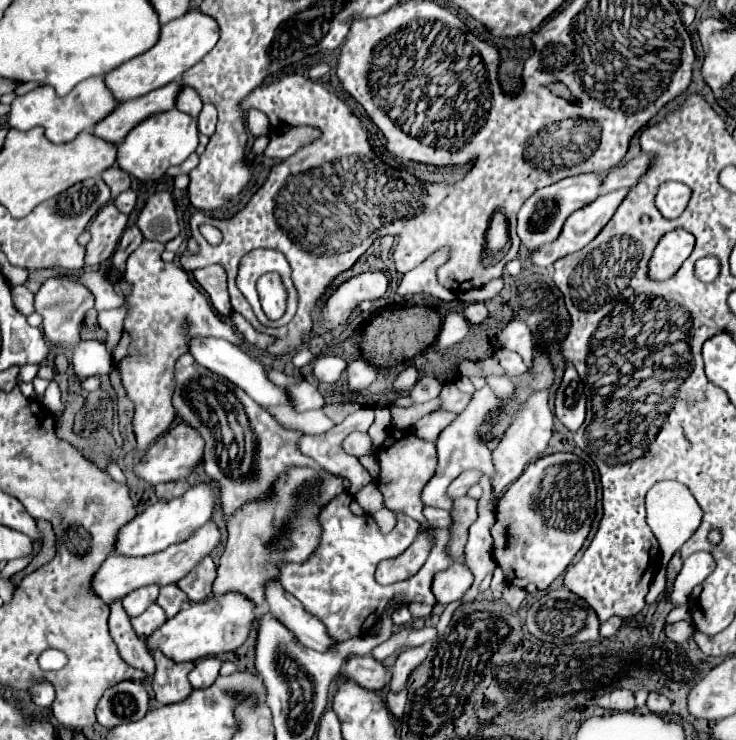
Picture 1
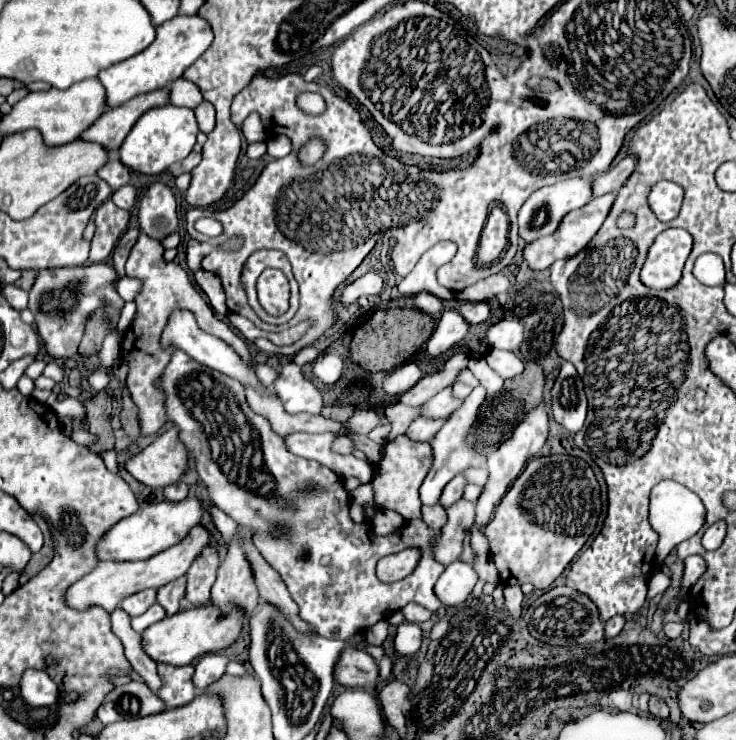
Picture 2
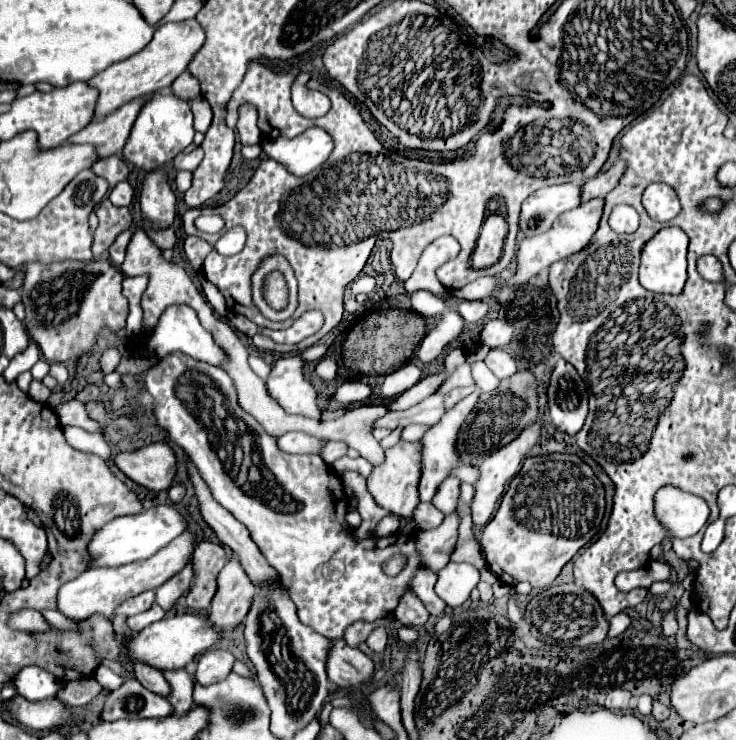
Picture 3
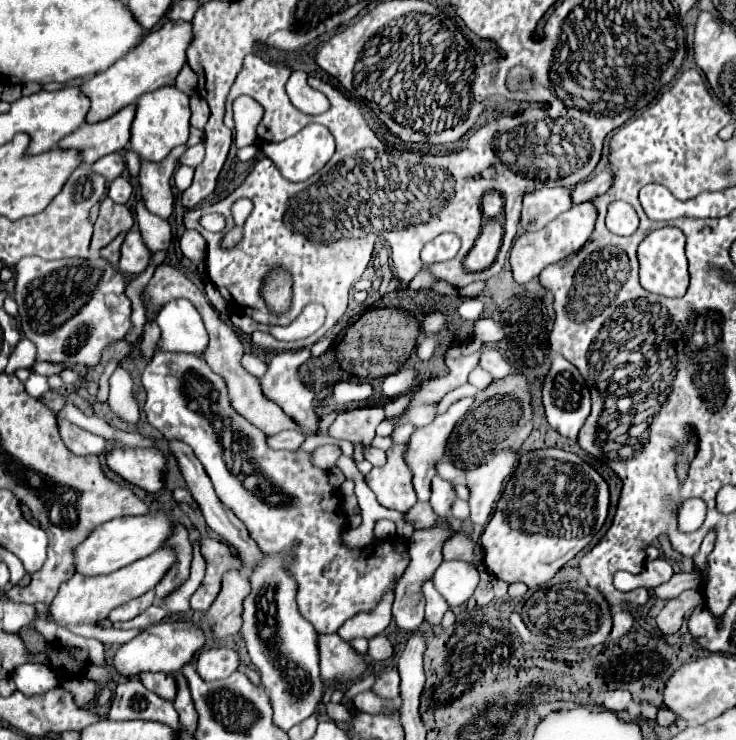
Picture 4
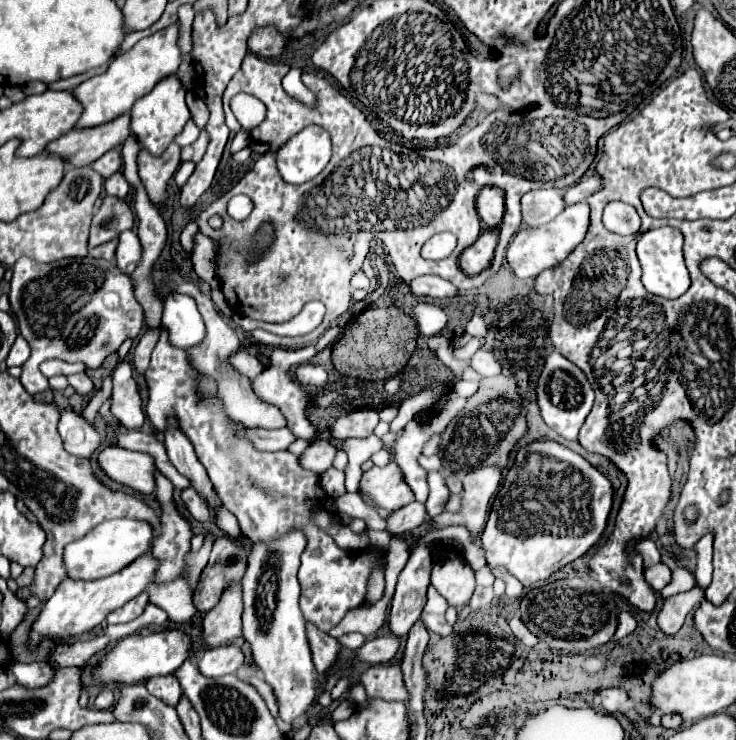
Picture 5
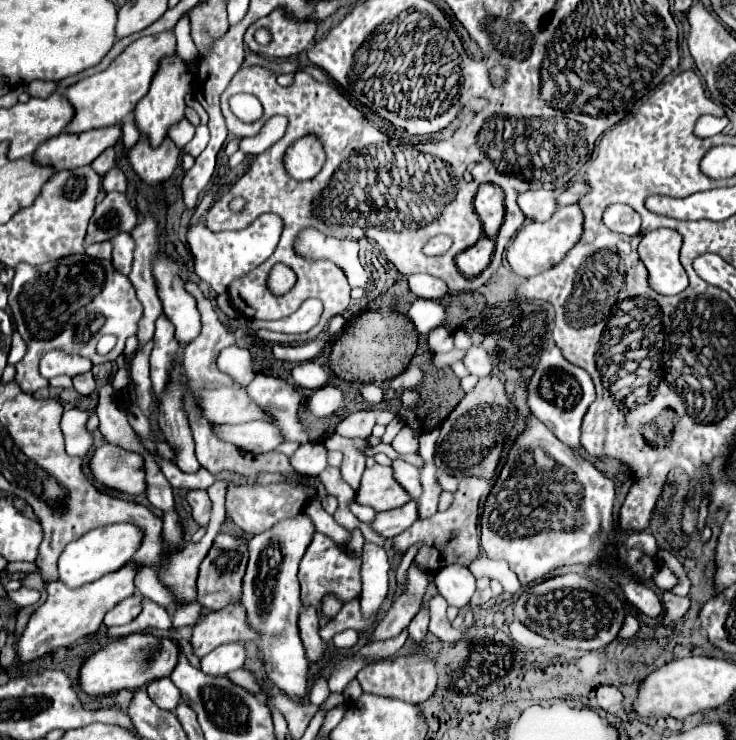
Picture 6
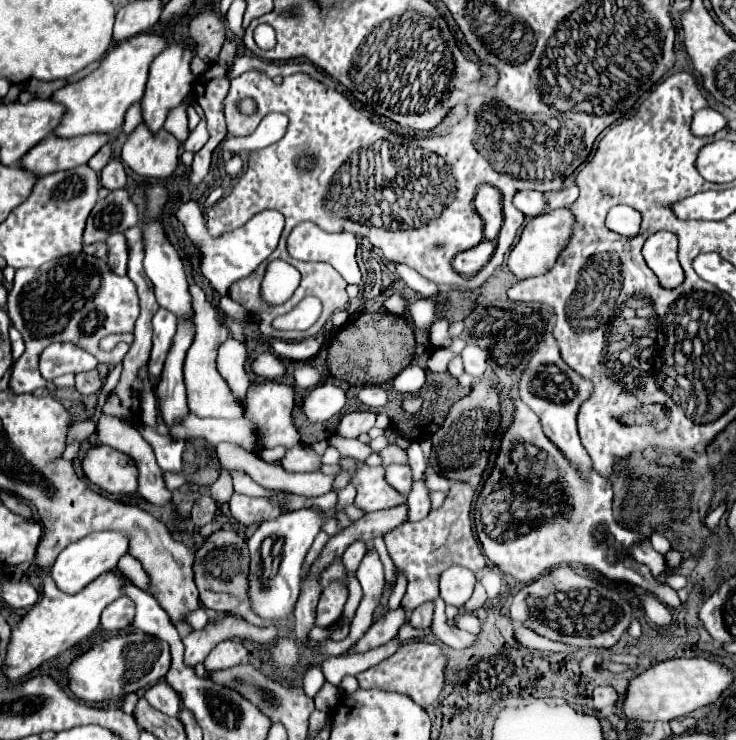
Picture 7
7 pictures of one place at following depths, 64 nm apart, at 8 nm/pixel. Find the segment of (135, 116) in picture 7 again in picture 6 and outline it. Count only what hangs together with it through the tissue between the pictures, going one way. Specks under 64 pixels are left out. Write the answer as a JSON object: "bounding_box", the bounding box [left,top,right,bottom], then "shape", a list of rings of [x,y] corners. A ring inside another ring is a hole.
{"bounding_box":[122,120,140,156],"shape":[[[126,120],[124,132],[122,132],[122,144],[124,144],[124,154],[126,156],[128,156],[128,148],[132,148],[132,144],[136,144],[136,140],[140,140],[140,132],[138,132],[134,120]]]}

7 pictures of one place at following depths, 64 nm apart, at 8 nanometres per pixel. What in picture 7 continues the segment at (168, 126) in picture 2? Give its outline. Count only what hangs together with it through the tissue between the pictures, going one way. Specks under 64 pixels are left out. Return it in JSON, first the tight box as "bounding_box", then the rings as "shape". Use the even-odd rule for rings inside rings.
{"bounding_box":[140,42,194,132],"shape":[[[174,42],[162,54],[158,54],[156,60],[152,62],[150,78],[148,78],[148,84],[146,84],[146,92],[144,92],[144,98],[140,102],[142,122],[148,124],[150,132],[160,132],[160,128],[164,128],[164,122],[166,122],[168,114],[174,108],[178,108],[184,102],[184,98],[188,96],[188,92],[192,90],[192,80],[194,80],[194,76],[190,72],[192,56],[194,54],[190,50],[184,50],[180,44]]]}

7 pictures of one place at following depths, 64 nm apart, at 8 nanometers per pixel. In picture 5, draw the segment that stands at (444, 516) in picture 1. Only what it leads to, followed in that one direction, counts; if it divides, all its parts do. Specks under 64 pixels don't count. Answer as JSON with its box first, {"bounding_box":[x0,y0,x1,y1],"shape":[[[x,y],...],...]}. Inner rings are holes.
{"bounding_box":[388,502,430,536],"shape":[[[412,502],[406,508],[396,510],[390,518],[388,518],[388,532],[392,536],[402,536],[402,534],[410,534],[412,530],[424,526],[426,522],[430,522],[426,506],[422,502]]]}

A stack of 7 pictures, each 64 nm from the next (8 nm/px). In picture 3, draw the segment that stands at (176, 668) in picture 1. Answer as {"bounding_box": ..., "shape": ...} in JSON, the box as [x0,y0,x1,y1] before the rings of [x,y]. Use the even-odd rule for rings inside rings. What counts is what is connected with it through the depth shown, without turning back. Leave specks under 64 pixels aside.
{"bounding_box":[162,670,194,714],"shape":[[[172,670],[172,672],[162,672],[168,684],[172,684],[172,694],[168,694],[168,702],[172,704],[176,714],[186,714],[188,708],[194,706],[192,700],[192,688],[194,688],[194,676],[186,670]]]}

